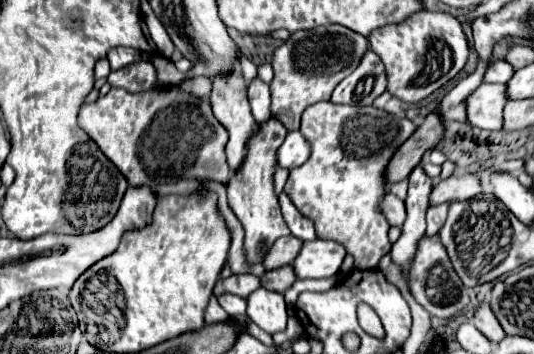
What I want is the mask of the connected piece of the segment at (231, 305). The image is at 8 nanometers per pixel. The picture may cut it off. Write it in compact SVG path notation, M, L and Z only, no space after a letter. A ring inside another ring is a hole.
M225 293L219 297L219 303L231 317L245 317L247 315L247 299L243 299L243 297Z

